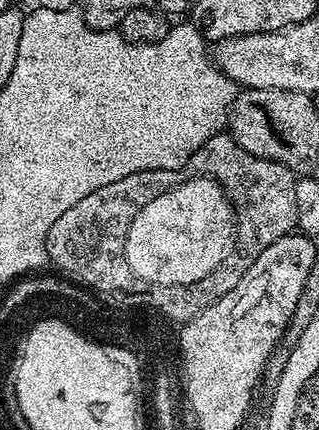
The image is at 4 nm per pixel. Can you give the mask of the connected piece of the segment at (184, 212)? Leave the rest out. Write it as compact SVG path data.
M189 177L132 216L123 254L139 280L150 286L197 283L228 260L227 248L232 248L237 233L236 210L231 208L223 185L214 178Z

